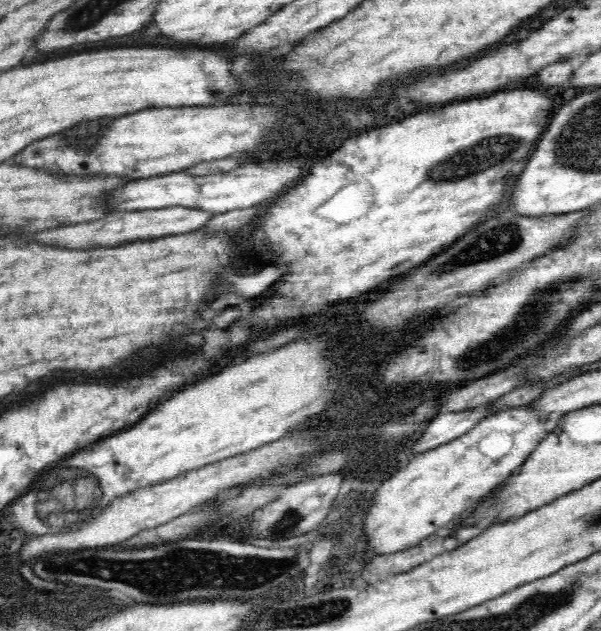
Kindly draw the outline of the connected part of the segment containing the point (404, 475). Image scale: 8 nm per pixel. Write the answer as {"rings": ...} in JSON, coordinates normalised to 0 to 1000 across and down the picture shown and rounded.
{"rings":[[[882,640],[815,655],[775,688],[734,704],[729,710],[686,723],[677,739],[659,746],[629,767],[619,802],[604,824],[611,864],[624,878],[644,880],[671,873],[697,862],[715,848],[742,845],[750,829],[775,808],[785,810],[805,788],[852,753],[852,746],[869,739],[899,699],[927,675],[927,669],[900,662],[899,651]]]}

